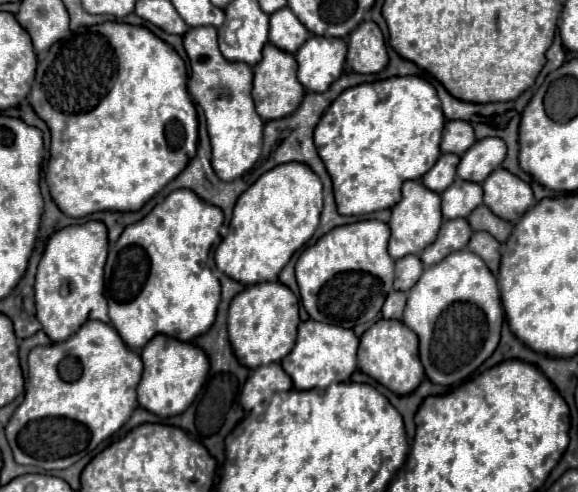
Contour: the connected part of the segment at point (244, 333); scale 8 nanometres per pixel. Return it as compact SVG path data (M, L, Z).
M264 281L246 287L232 299L228 309L230 343L238 361L250 369L282 361L282 357L294 347L298 323L298 299L290 287L280 281Z

